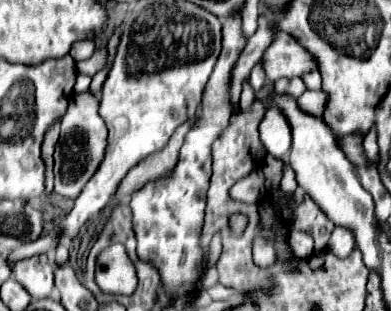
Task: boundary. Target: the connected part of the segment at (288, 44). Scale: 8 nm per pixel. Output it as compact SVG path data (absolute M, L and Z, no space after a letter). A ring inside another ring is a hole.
M277 29L273 33L273 41L261 59L269 81L277 81L281 77L301 77L303 73L317 69L311 55L289 33Z

